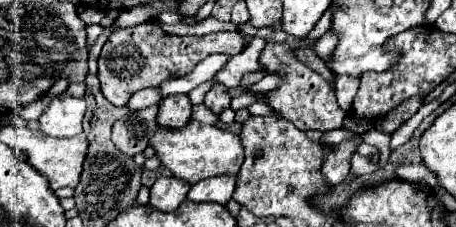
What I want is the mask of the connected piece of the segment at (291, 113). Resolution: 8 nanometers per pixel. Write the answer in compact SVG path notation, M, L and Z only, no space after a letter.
M268 41L266 49L260 55L260 63L270 71L270 73L280 73L284 75L282 83L278 89L268 93L268 105L284 119L292 121L300 131L306 129L318 129L318 131L332 131L342 127L342 119L346 117L346 111L340 109L336 101L334 89L322 79L320 73L308 69L302 65L296 57L294 51L286 49L282 43L272 43Z

